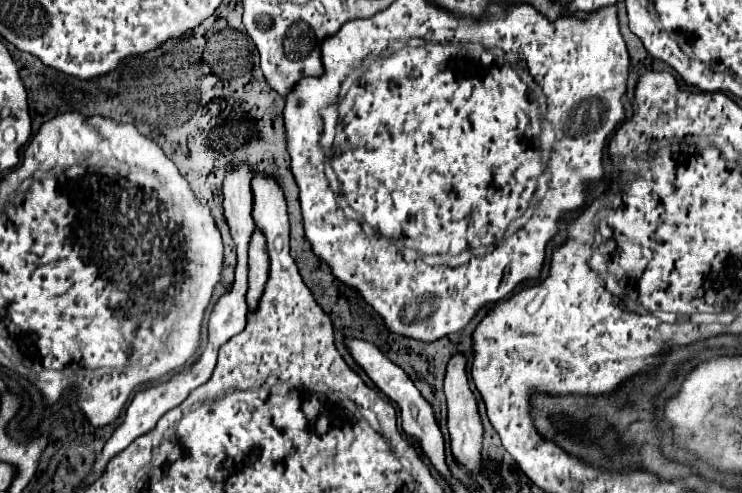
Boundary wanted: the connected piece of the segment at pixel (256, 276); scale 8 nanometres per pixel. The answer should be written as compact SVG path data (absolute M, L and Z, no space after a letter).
M254 227L252 237L250 237L250 247L248 247L248 293L246 293L246 303L248 311L252 313L258 307L260 295L264 293L268 281L268 249L266 249L266 239L260 227Z

